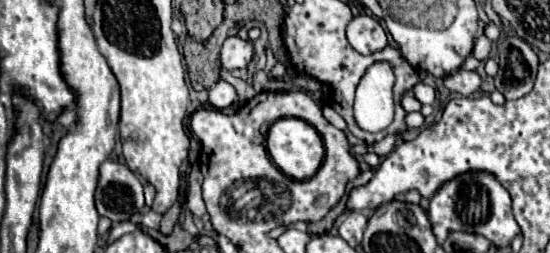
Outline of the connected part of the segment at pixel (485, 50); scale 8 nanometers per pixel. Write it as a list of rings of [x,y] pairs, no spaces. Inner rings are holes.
[[[484,34],[478,36],[472,54],[474,54],[478,60],[486,60],[486,58],[488,58],[488,54],[490,54],[490,40],[488,40]]]

